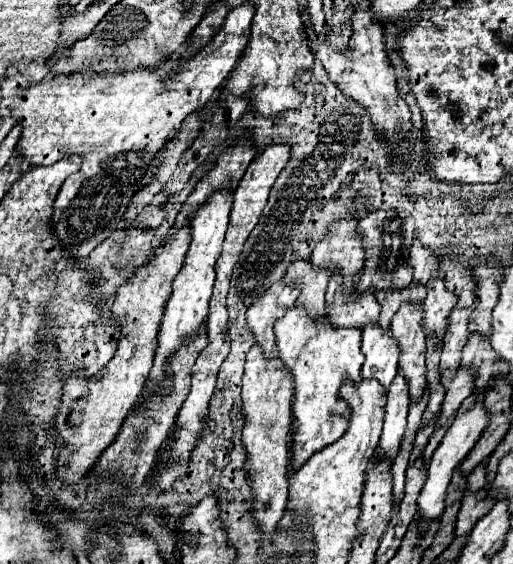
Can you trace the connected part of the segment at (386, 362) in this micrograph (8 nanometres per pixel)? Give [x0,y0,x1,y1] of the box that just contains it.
[362,324,398,388]

